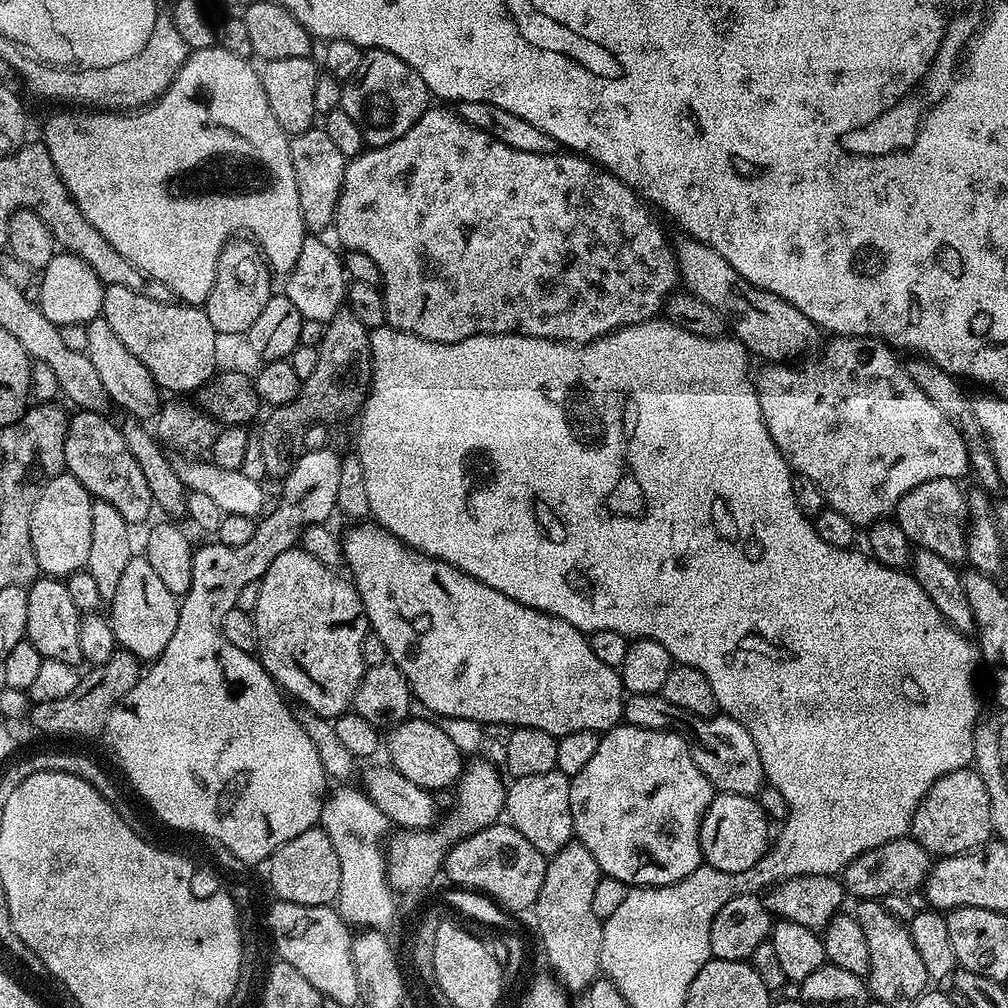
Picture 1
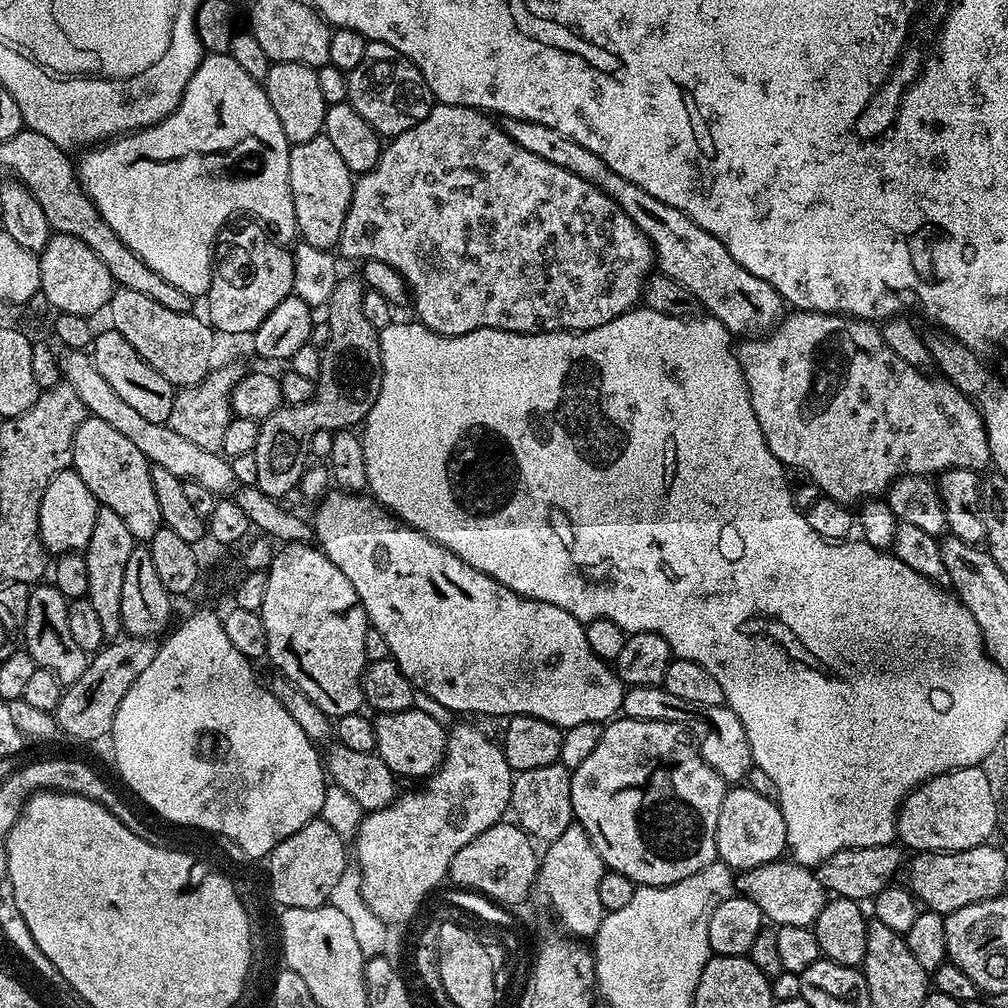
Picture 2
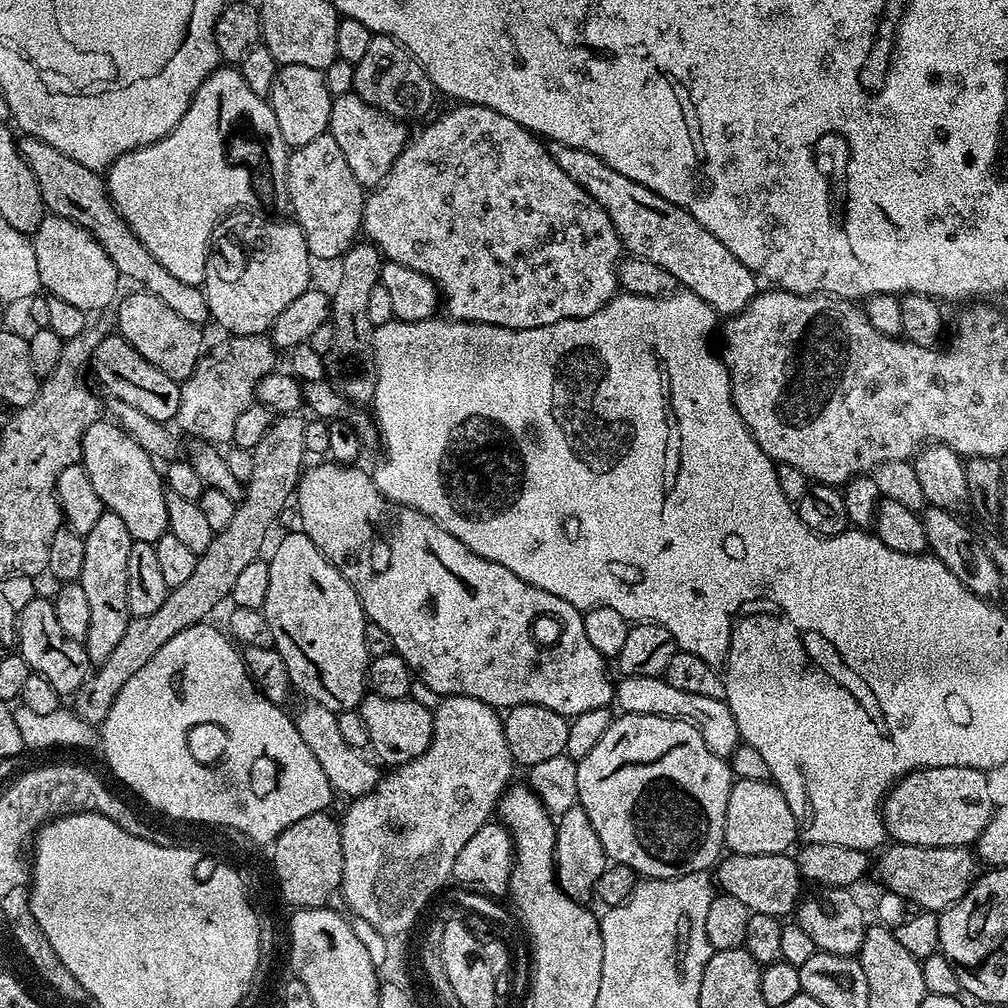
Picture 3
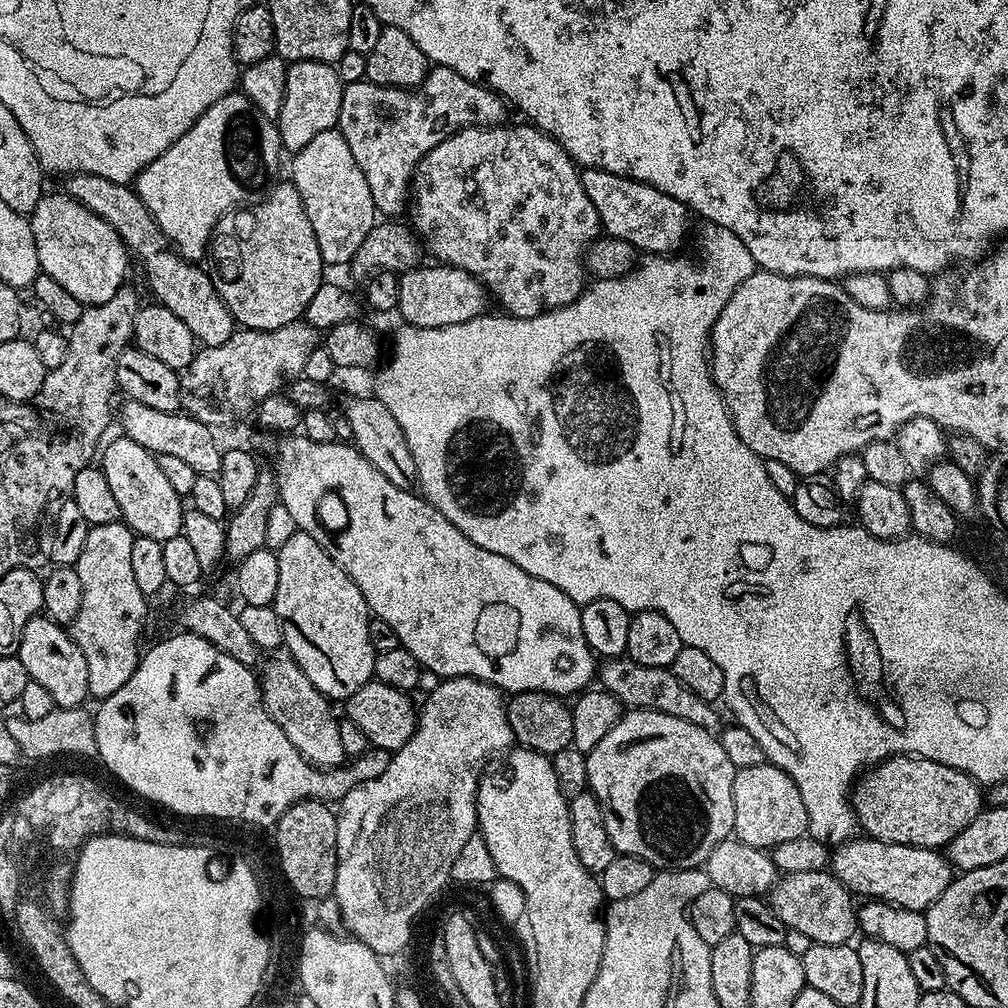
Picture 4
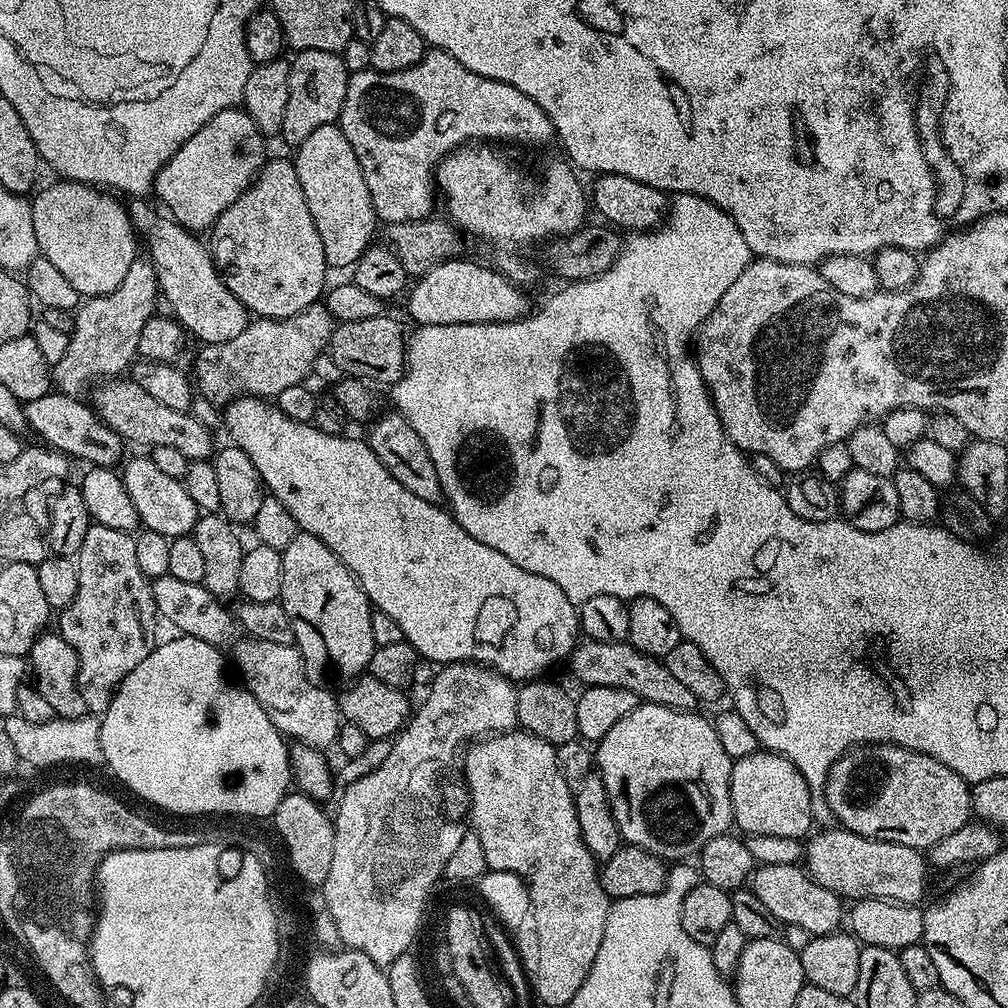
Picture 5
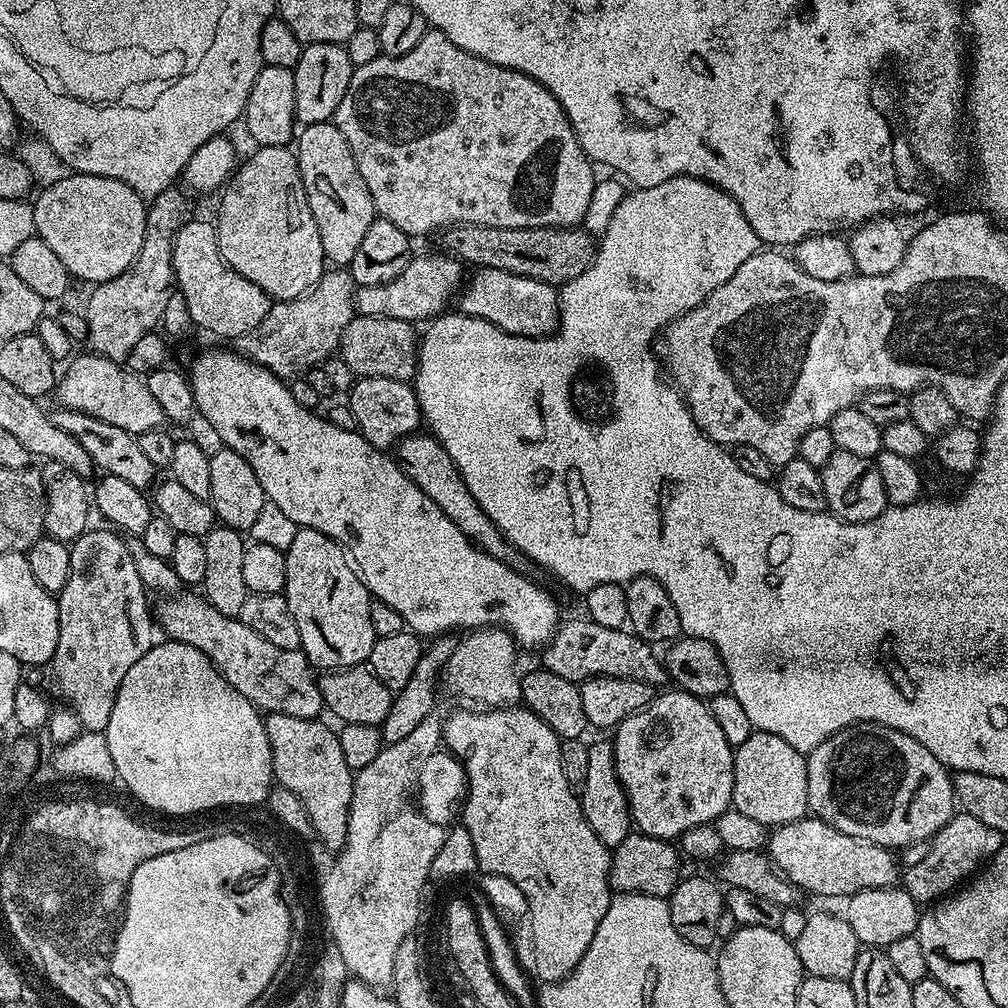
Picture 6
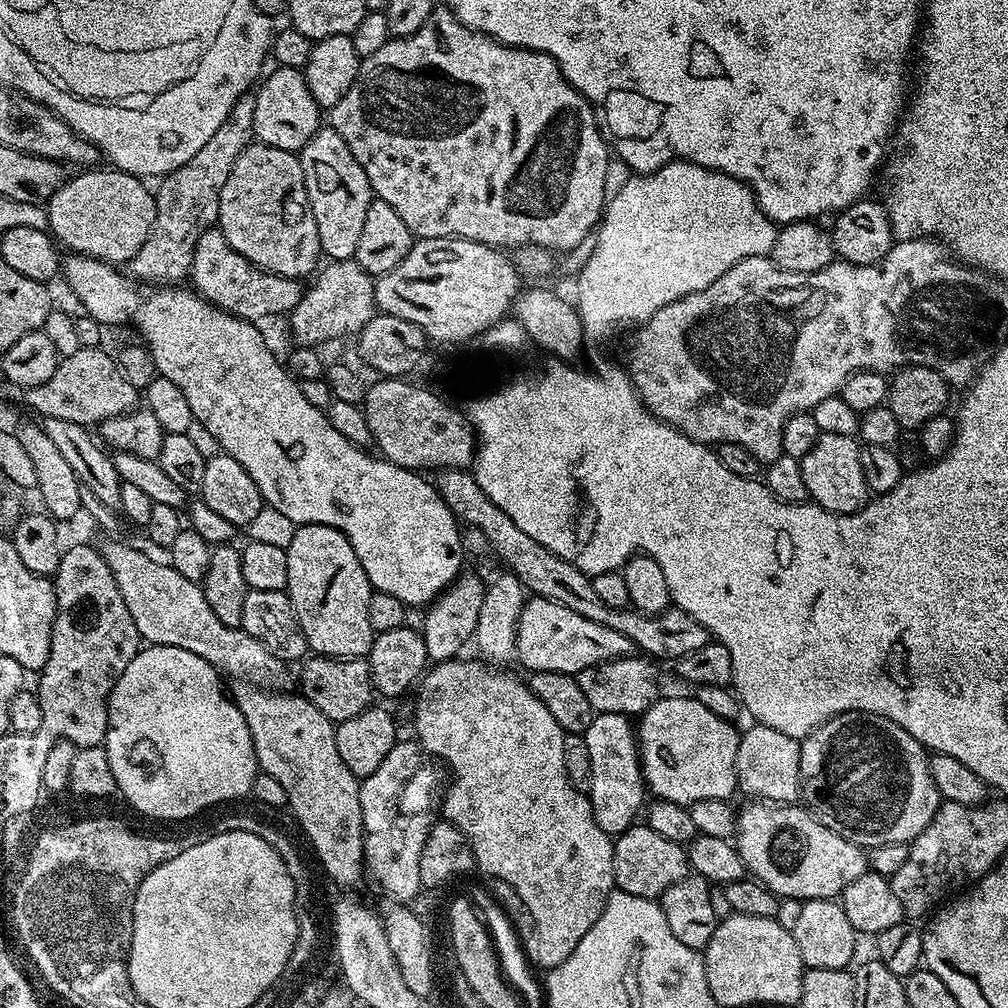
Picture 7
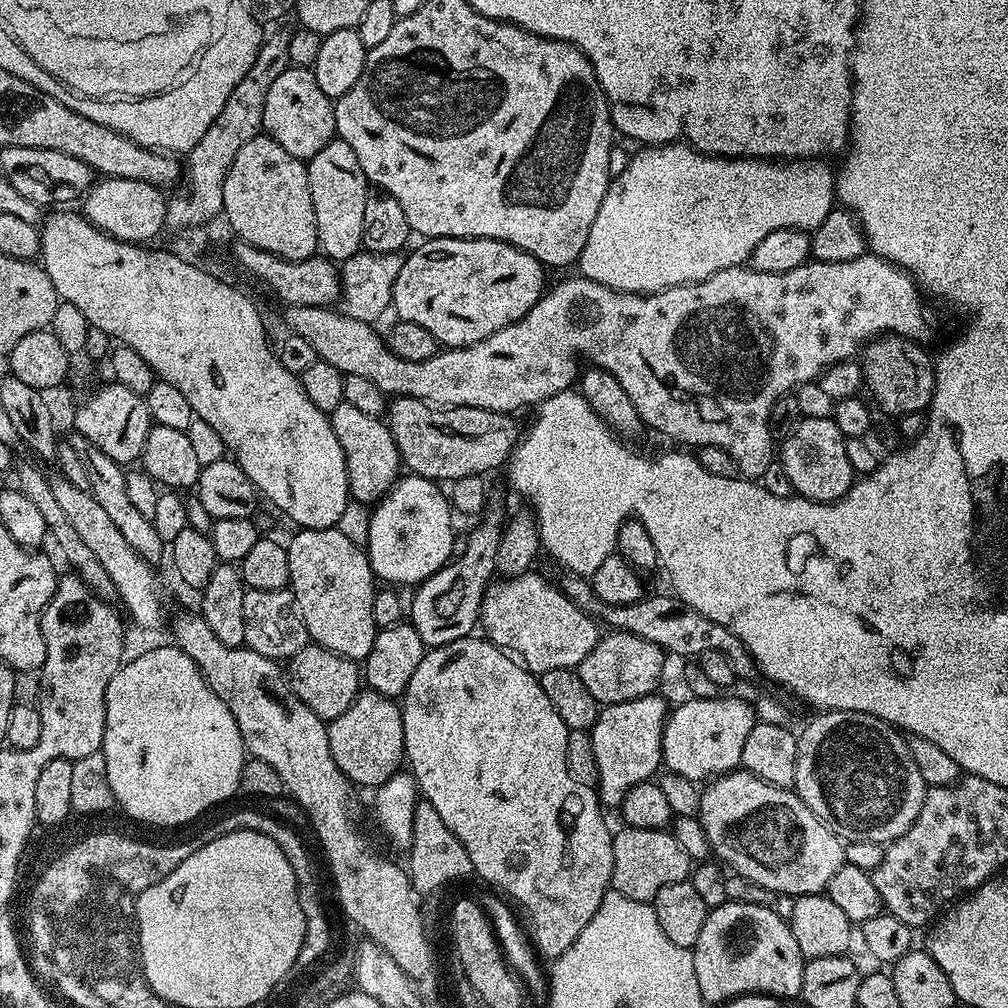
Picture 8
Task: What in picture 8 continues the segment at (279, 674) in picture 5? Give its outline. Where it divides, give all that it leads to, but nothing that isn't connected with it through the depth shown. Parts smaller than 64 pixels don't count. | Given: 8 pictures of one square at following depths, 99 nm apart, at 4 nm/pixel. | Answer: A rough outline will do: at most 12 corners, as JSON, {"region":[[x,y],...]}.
{"region":[[53,475],[54,502],[140,628],[164,620],[157,569],[91,492]]}

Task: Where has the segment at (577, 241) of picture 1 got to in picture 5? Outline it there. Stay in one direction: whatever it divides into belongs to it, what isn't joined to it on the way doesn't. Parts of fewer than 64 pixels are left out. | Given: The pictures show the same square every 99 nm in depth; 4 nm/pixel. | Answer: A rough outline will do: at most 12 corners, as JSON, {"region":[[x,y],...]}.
{"region":[[469,142],[436,165],[447,219],[529,286],[524,251],[586,224],[567,159],[531,184],[499,147]]}

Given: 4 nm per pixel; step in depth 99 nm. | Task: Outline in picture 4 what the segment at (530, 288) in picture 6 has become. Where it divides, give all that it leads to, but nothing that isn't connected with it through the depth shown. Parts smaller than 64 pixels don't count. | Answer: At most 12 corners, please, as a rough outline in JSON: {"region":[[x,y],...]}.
{"region":[[433,263],[400,276],[409,328],[470,322],[489,311],[466,270]]}

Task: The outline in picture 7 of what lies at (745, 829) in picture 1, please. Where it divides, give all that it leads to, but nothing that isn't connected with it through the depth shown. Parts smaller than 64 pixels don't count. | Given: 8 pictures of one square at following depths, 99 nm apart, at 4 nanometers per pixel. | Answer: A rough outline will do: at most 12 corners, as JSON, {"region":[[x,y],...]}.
{"region":[[753,723],[741,735],[736,786],[791,804],[801,795],[800,740]]}

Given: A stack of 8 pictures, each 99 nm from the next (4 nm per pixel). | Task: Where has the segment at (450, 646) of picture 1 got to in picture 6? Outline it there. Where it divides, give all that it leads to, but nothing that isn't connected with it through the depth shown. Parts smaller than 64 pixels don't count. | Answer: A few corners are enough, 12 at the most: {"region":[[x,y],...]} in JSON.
{"region":[[237,352],[186,375],[268,502],[417,636],[547,645],[555,598]]}

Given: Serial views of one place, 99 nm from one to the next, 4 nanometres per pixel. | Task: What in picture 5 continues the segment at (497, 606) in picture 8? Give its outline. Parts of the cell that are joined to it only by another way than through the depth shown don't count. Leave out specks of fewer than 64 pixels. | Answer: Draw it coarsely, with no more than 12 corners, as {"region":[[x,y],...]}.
{"region":[[622,640],[572,650],[584,686],[630,690],[691,712],[698,701],[663,659]]}

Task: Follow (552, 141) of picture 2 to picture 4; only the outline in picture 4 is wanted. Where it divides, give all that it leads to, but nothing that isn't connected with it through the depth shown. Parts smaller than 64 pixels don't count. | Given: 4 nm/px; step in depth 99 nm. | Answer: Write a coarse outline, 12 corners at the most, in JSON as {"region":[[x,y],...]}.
{"region":[[601,168],[580,172],[601,229],[644,254],[681,251],[682,202]]}

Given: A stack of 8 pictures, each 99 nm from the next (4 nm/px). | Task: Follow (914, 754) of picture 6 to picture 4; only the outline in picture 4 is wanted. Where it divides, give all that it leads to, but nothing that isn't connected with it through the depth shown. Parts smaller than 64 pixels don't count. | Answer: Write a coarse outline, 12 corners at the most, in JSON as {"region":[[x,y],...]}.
{"region":[[890,756],[855,781],[871,839],[940,850],[982,811],[965,772]]}

